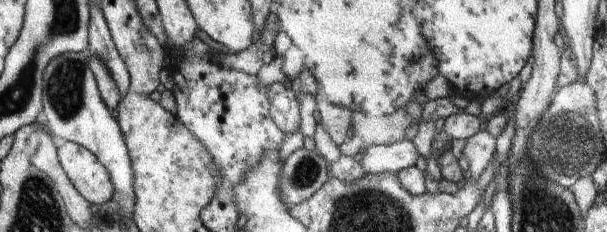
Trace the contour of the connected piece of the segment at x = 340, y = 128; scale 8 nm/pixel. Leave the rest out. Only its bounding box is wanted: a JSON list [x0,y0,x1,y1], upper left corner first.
[315,84,351,146]

